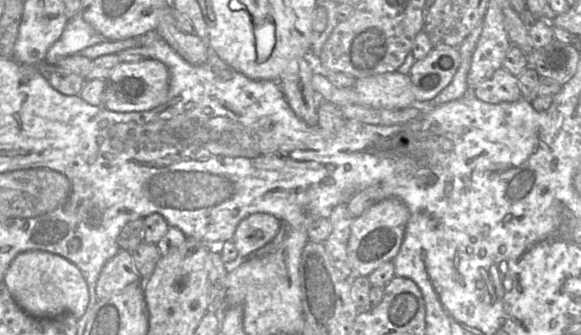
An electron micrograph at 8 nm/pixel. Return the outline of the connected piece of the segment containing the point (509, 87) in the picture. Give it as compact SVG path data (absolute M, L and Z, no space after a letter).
M504 68L495 71L488 80L470 92L489 104L512 103L522 99L518 78Z

